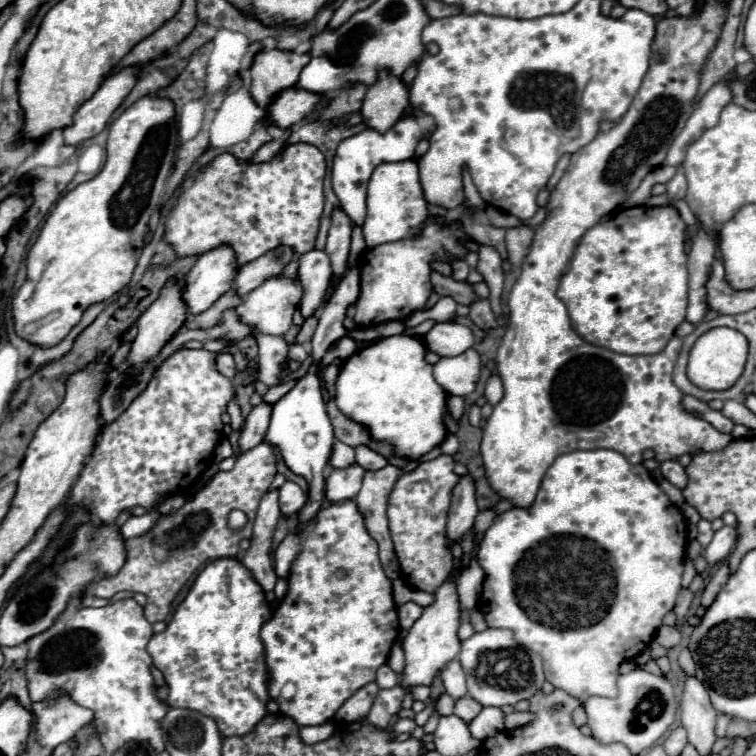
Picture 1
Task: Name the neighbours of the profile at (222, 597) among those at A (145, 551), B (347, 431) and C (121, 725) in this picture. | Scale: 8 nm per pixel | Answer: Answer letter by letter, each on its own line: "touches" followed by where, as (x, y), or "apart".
A: touches (213, 560)
B: apart
C: touches (147, 650)

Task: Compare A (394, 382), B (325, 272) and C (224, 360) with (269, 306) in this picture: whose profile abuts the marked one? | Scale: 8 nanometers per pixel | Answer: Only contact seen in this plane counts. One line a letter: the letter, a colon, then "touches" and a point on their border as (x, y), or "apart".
A: apart
B: touches (303, 293)
C: apart

